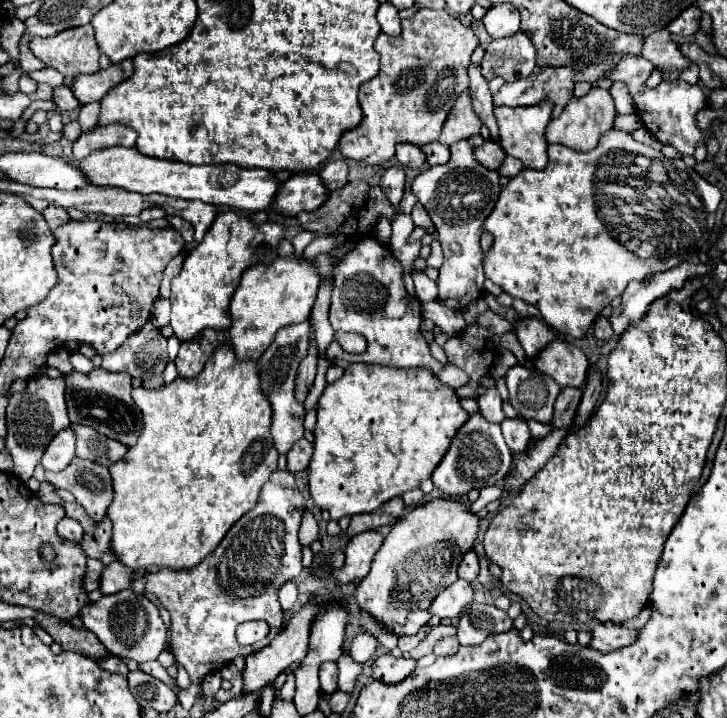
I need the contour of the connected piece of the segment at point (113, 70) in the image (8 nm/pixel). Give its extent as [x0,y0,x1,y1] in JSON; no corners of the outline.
[70,60,132,104]

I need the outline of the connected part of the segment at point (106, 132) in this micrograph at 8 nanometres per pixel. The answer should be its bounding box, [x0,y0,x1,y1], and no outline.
[74,124,136,160]

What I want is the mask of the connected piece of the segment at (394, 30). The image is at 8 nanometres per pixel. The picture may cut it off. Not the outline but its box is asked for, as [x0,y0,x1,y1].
[376,2,402,36]

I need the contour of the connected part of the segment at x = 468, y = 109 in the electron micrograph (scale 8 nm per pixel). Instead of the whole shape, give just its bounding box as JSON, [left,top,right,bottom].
[438,90,482,146]

